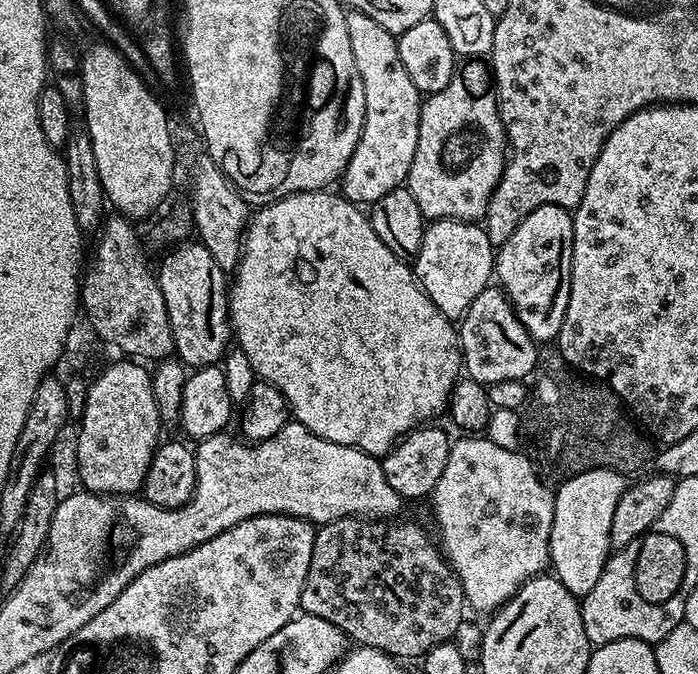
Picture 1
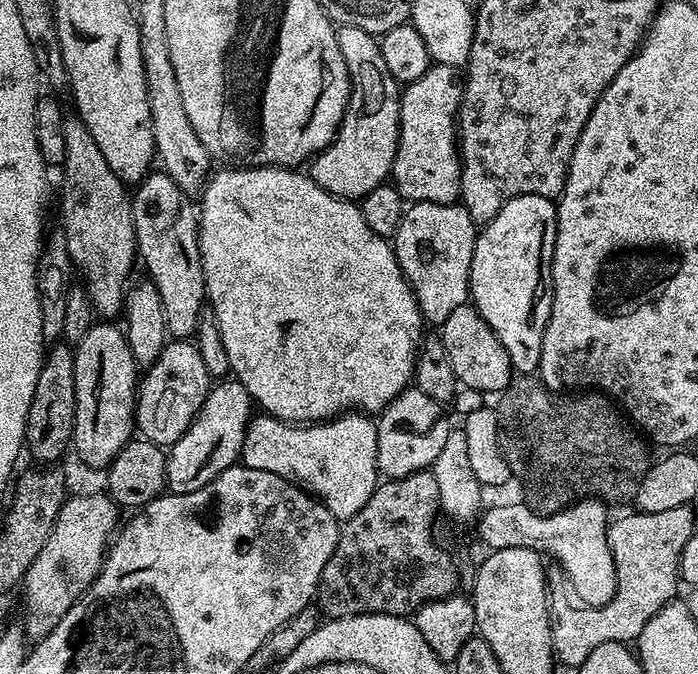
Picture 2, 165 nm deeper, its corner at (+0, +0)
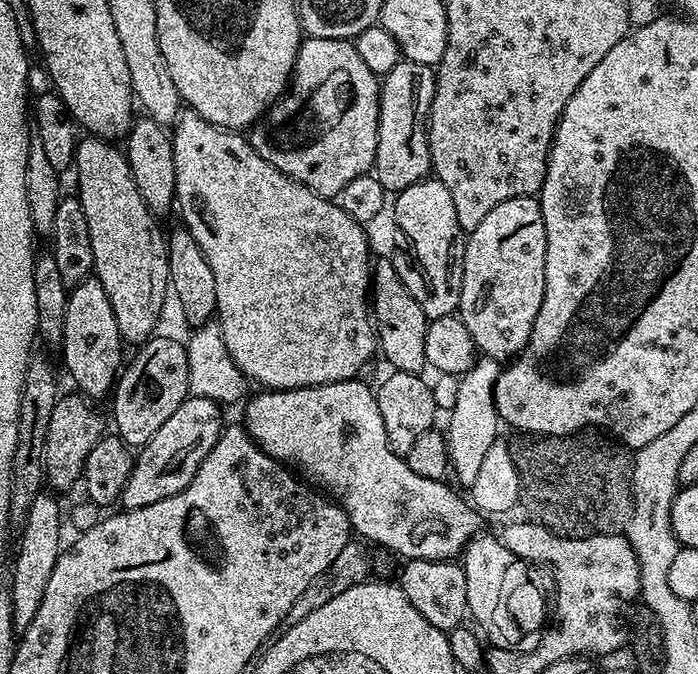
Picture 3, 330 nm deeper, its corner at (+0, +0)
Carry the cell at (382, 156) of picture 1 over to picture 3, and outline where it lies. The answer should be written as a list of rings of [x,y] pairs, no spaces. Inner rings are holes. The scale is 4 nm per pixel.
[[[309,36],[300,45],[300,53],[296,59],[296,69],[292,72],[291,81],[284,95],[268,109],[266,118],[252,125],[246,139],[252,143],[254,150],[258,150],[258,154],[262,154],[262,158],[266,158],[266,162],[270,162],[270,166],[282,170],[282,174],[294,178],[300,184],[305,184],[311,192],[316,192],[319,196],[327,196],[329,198],[339,197],[341,190],[343,190],[348,182],[354,182],[359,176],[371,173],[376,163],[378,124],[380,122],[380,86],[381,81],[366,67],[366,62],[362,62],[362,57],[358,55],[358,50],[352,40],[314,38]]]

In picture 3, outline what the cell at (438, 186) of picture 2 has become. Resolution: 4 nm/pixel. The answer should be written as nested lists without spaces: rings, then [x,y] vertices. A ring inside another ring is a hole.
[[[401,59],[388,76],[383,77],[380,86],[380,122],[378,124],[378,150],[374,174],[382,182],[385,193],[395,194],[414,186],[432,172],[432,155],[428,141],[428,119],[432,113],[432,103],[436,93],[436,73],[433,65],[419,64]]]

